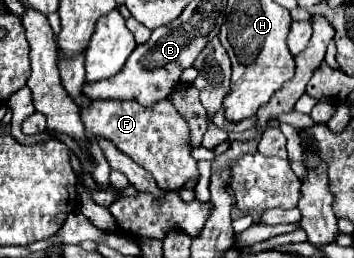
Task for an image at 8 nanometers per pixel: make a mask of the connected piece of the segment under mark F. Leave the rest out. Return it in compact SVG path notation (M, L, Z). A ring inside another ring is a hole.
M171 98L159 100L153 108L145 108L135 100L99 100L83 108L81 116L87 134L107 136L121 152L151 172L159 188L177 192L187 180L199 180L197 160L191 156L189 126L171 104Z

